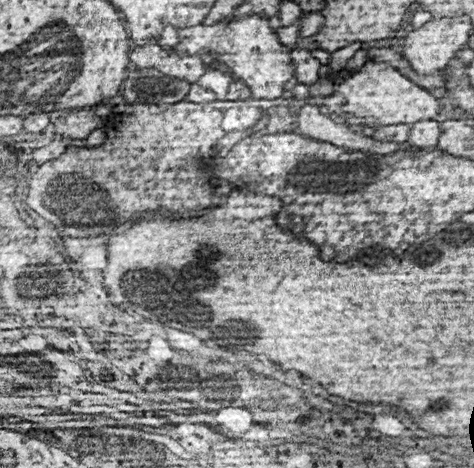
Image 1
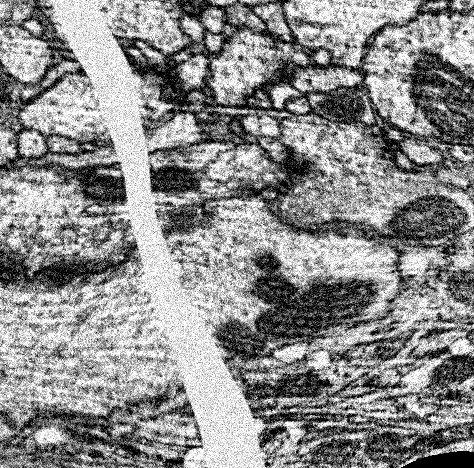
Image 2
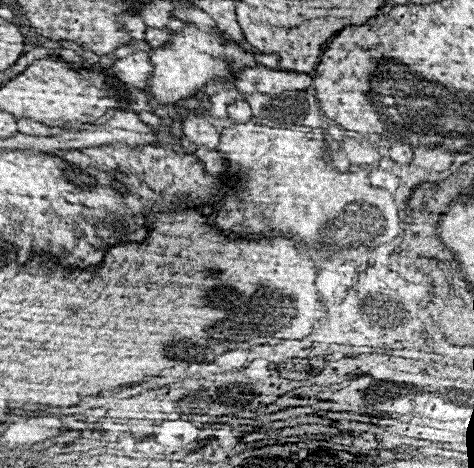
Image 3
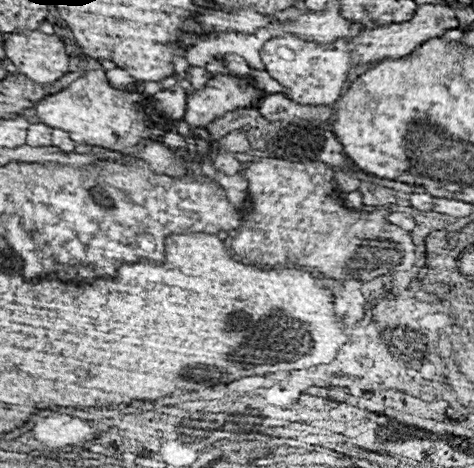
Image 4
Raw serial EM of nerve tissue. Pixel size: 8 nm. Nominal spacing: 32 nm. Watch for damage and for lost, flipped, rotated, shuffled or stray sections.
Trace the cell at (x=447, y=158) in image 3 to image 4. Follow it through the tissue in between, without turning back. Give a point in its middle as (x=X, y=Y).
(x=457, y=209)

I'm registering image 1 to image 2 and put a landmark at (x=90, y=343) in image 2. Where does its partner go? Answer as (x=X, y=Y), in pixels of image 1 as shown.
(x=342, y=329)

